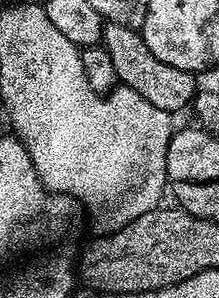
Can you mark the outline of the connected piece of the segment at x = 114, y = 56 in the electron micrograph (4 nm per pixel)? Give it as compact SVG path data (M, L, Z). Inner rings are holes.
M105 22L102 46L110 53L110 61L114 64L114 73L123 86L134 89L134 93L146 97L150 105L169 113L177 113L183 107L191 108L198 94L197 76L186 69L174 69L174 65L166 65L166 61L158 61L154 53L146 46L143 34L130 29L126 25Z

